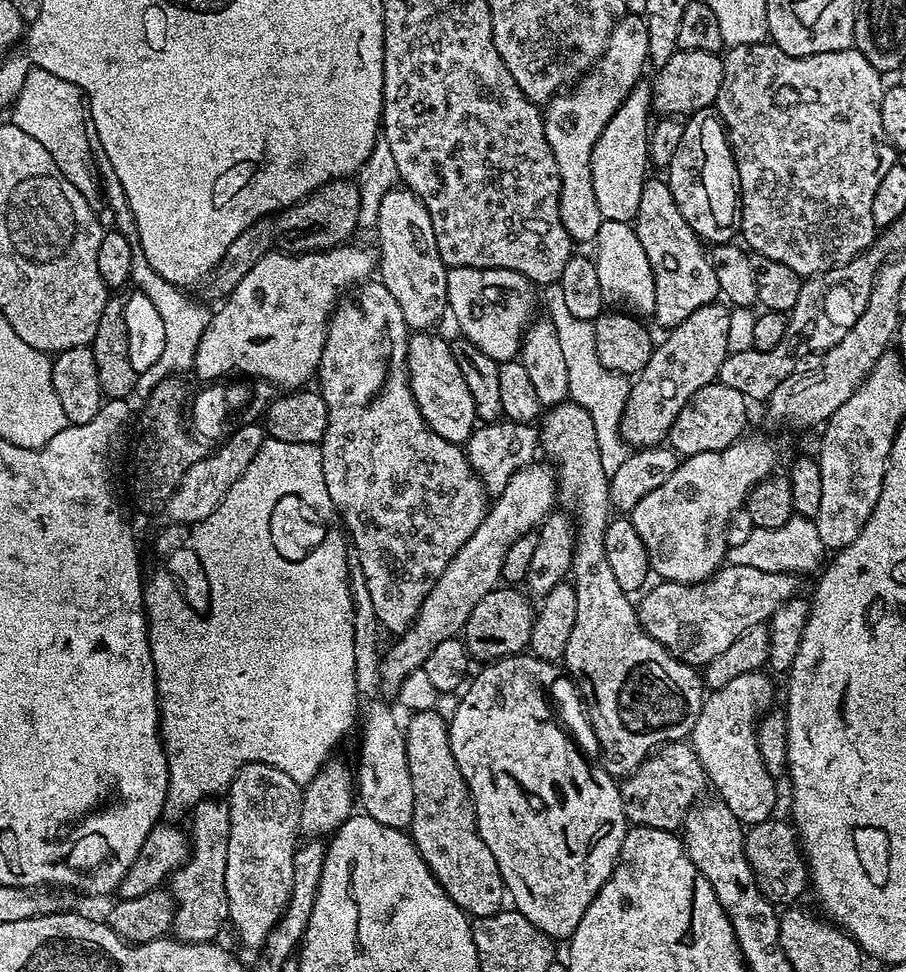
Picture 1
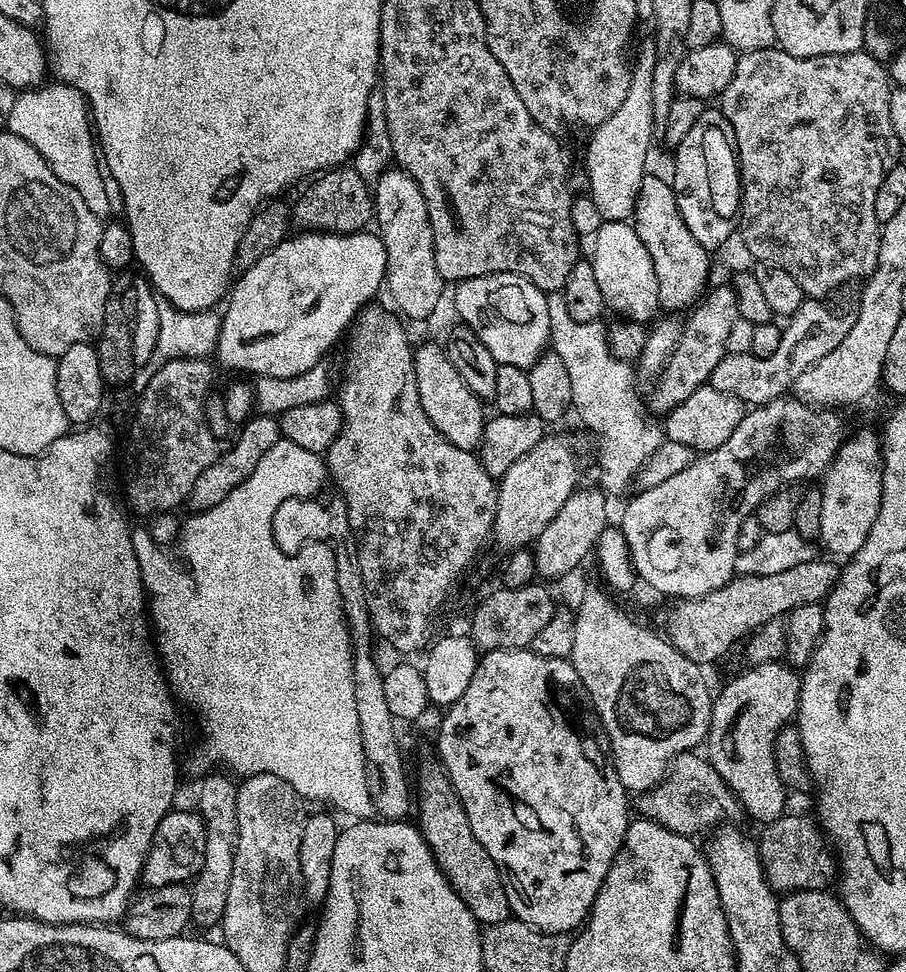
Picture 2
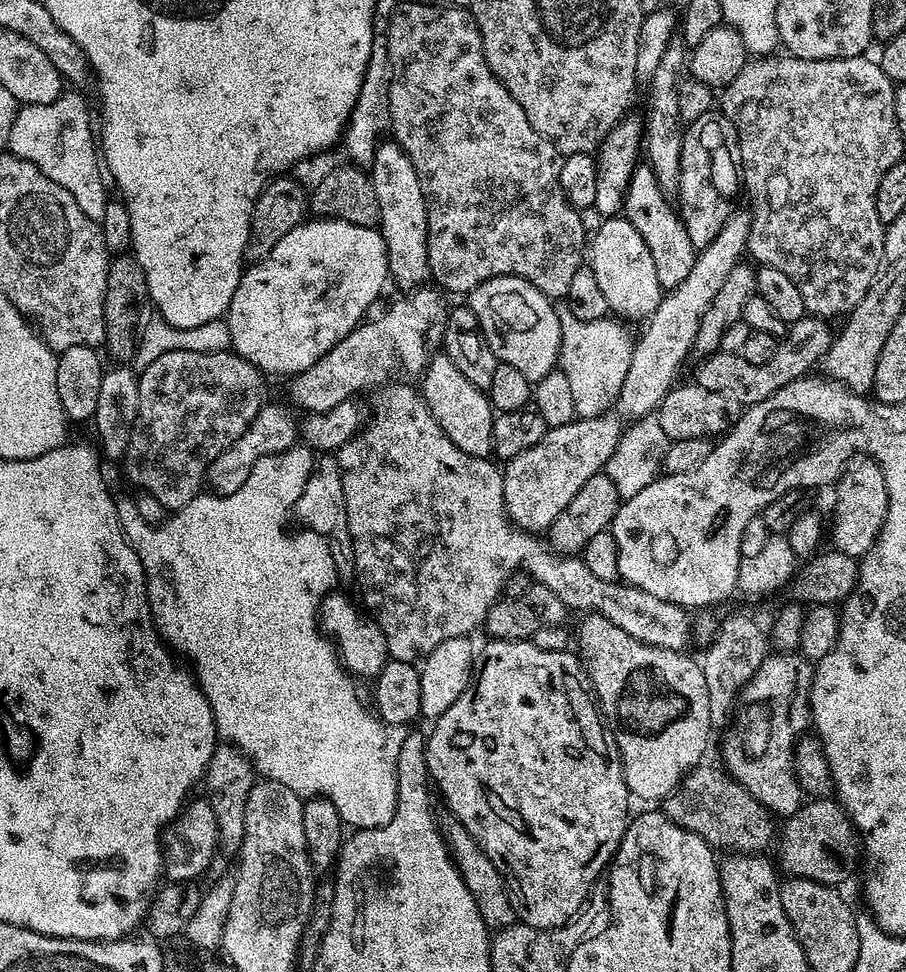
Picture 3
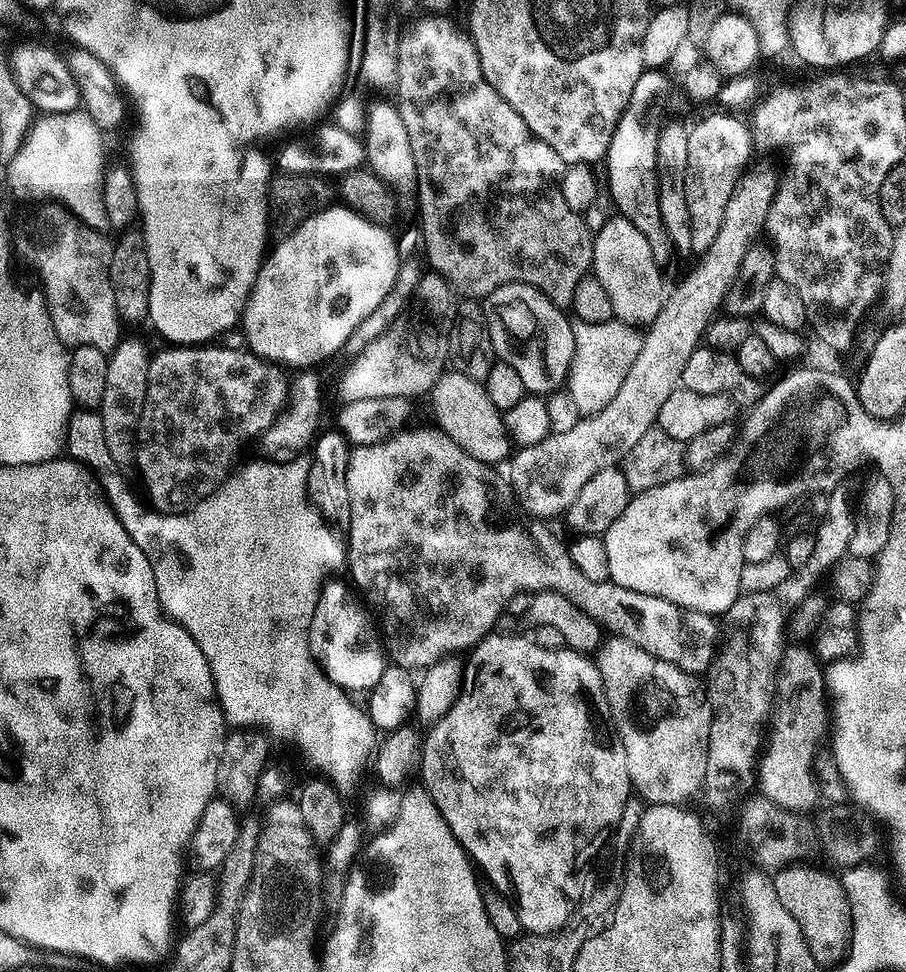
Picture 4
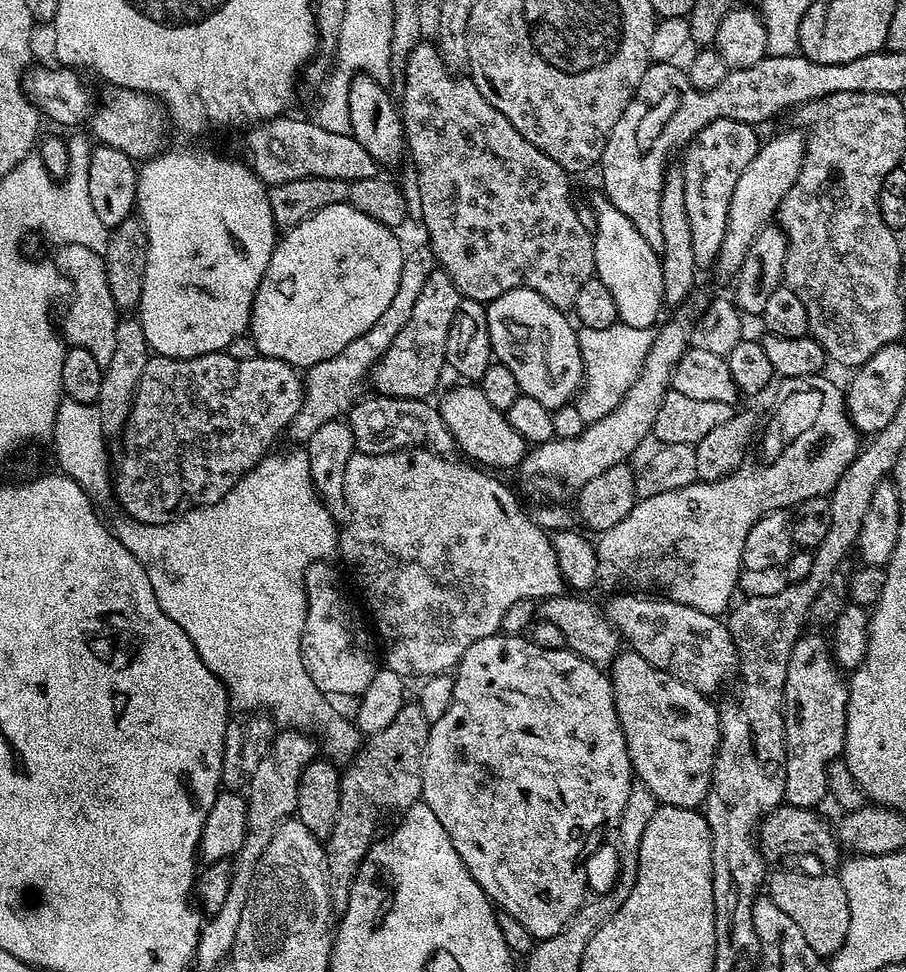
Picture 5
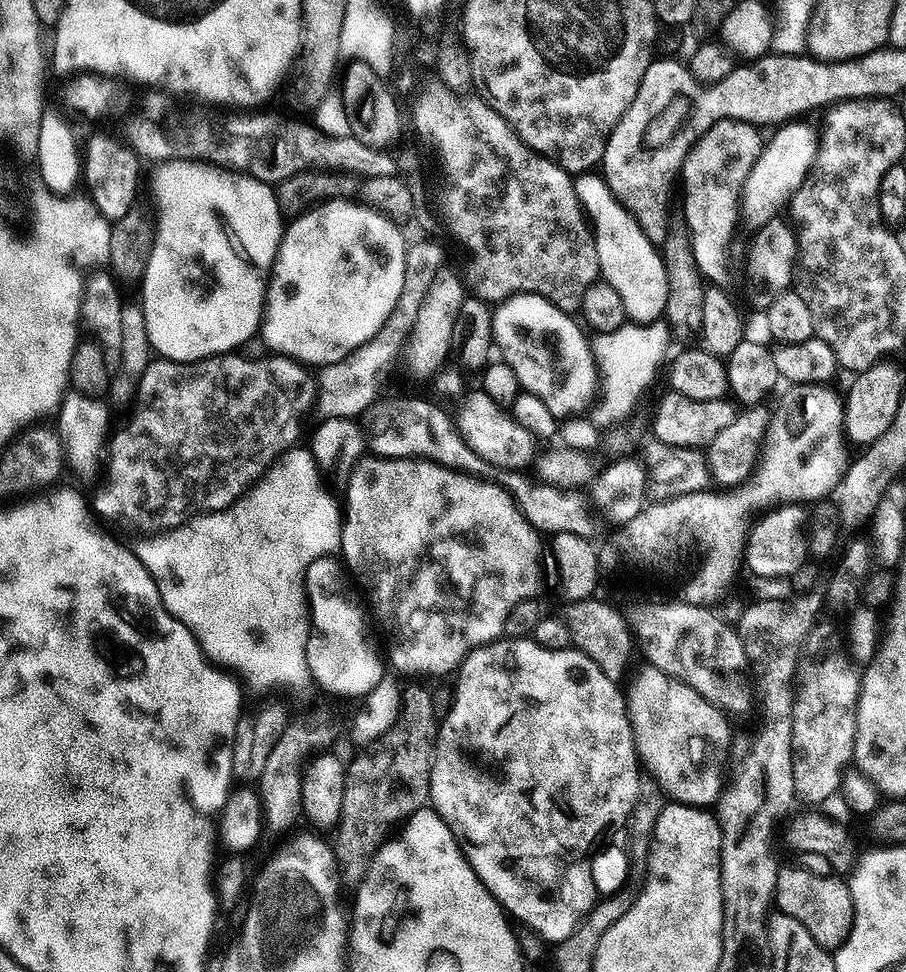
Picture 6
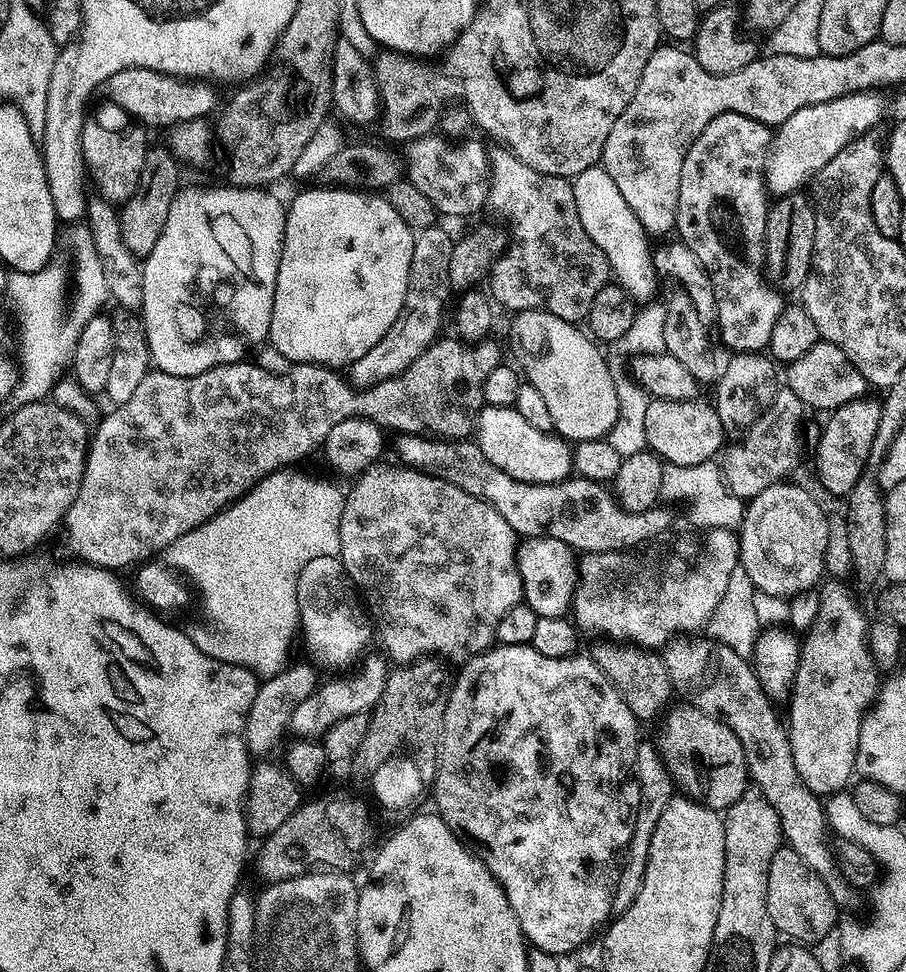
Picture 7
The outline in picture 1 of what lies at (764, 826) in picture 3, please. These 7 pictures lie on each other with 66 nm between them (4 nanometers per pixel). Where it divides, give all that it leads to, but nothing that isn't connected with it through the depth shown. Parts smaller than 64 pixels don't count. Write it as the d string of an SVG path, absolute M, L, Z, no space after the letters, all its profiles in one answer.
M673 740L671 744L657 748L637 766L632 775L623 777L620 797L629 825L676 832L683 825L692 805L703 797L700 795L704 788L706 777L691 743Z

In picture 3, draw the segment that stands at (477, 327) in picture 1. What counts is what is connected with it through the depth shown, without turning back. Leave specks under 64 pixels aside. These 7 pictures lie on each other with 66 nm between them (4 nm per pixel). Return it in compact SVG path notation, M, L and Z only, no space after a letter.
M517 276L490 278L471 292L467 297L466 304L467 307L474 310L482 334L499 363L514 366L514 370L518 370L518 374L522 374L522 378L533 382L542 381L557 367L560 358L560 327L556 313L557 305L547 296L543 296L530 282Z

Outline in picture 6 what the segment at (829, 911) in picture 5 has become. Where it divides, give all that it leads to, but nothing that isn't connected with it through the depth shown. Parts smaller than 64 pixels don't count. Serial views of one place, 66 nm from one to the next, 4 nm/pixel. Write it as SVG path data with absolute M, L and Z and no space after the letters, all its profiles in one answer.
M788 866L781 867L780 873L778 874L778 882L776 883L774 904L775 907L783 913L783 915L794 918L798 922L802 922L802 926L806 926L806 930L810 930L810 938L814 938L814 942L818 942L821 948L835 950L839 948L840 944L847 938L848 931L851 930L851 890L849 885L845 883L839 875L827 875L828 876L819 876L818 873L811 872L808 868L788 868Z

